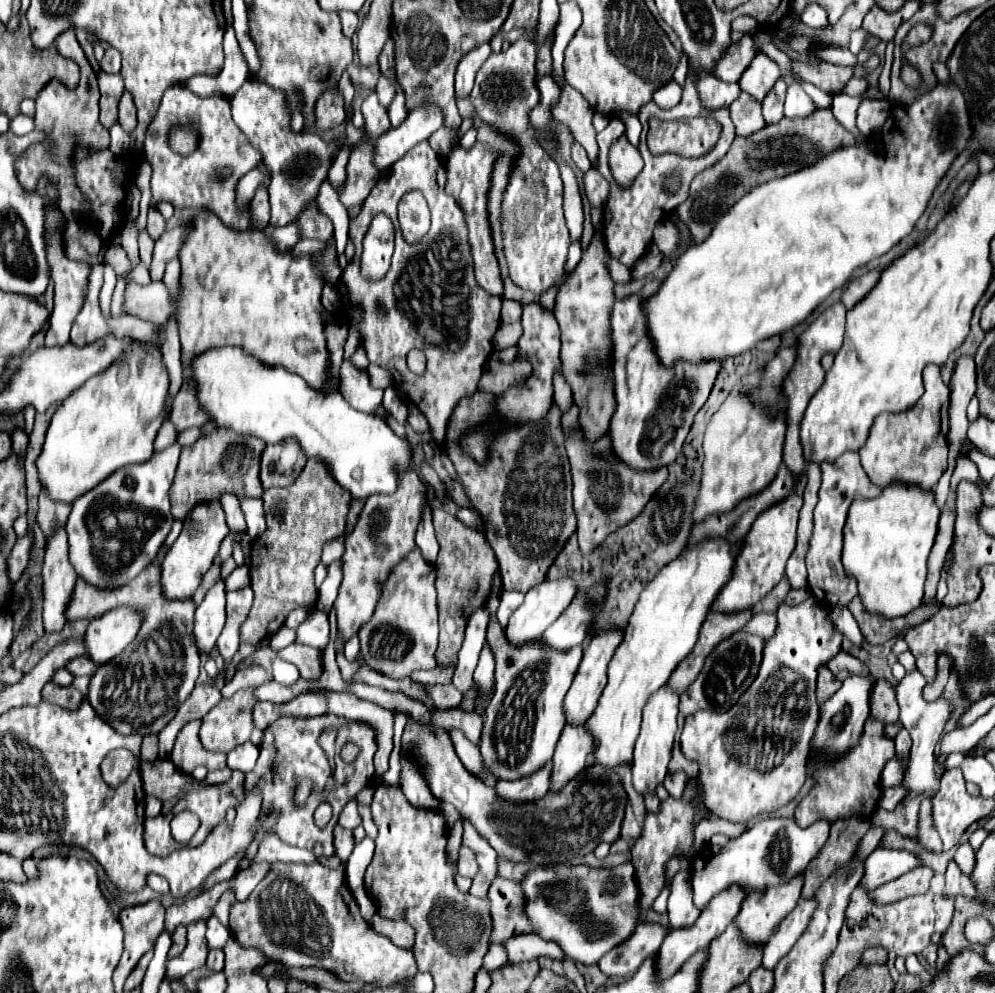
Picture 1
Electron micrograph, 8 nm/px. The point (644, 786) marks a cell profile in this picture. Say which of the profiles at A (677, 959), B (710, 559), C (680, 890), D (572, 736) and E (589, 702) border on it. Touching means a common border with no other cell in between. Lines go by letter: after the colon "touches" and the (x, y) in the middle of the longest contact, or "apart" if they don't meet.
A: apart
B: touches (641, 720)
C: apart
D: apart
E: apart

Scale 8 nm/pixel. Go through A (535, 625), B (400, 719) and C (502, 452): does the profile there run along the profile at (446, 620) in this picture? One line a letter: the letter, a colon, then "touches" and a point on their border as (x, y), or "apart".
A: apart
B: apart
C: touches (491, 548)

